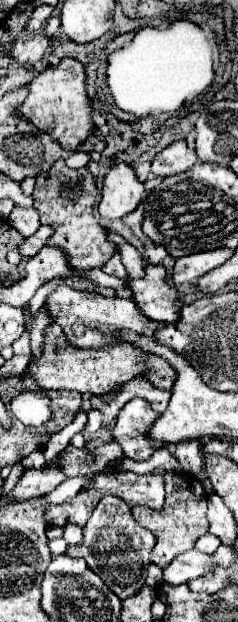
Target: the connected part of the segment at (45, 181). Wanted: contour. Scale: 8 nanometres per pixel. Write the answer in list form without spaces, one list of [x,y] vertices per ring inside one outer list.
[[[62,158],[54,162],[46,174],[40,174],[36,178],[34,208],[40,212],[42,224],[48,224],[54,228],[54,234],[48,246],[60,248],[66,254],[68,266],[72,270],[102,268],[116,252],[114,244],[106,240],[106,230],[94,218],[92,206],[96,202],[96,196],[98,196],[98,190],[96,190],[94,176],[86,168],[70,170]]]

